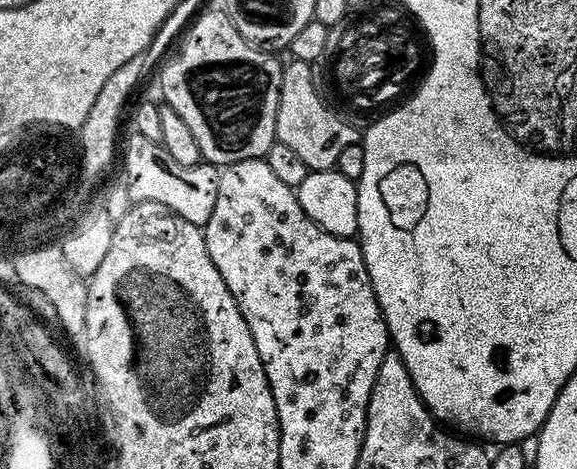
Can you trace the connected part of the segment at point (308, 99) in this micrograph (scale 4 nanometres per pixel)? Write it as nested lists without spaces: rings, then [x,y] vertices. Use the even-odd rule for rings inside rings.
[[[294,60],[288,63],[283,66],[277,124],[275,125],[276,139],[297,156],[301,156],[301,160],[305,160],[308,171],[335,168],[341,152],[360,141],[360,131],[357,132],[349,123],[342,122],[323,103],[323,98],[315,91],[315,82],[311,79],[312,63]]]

